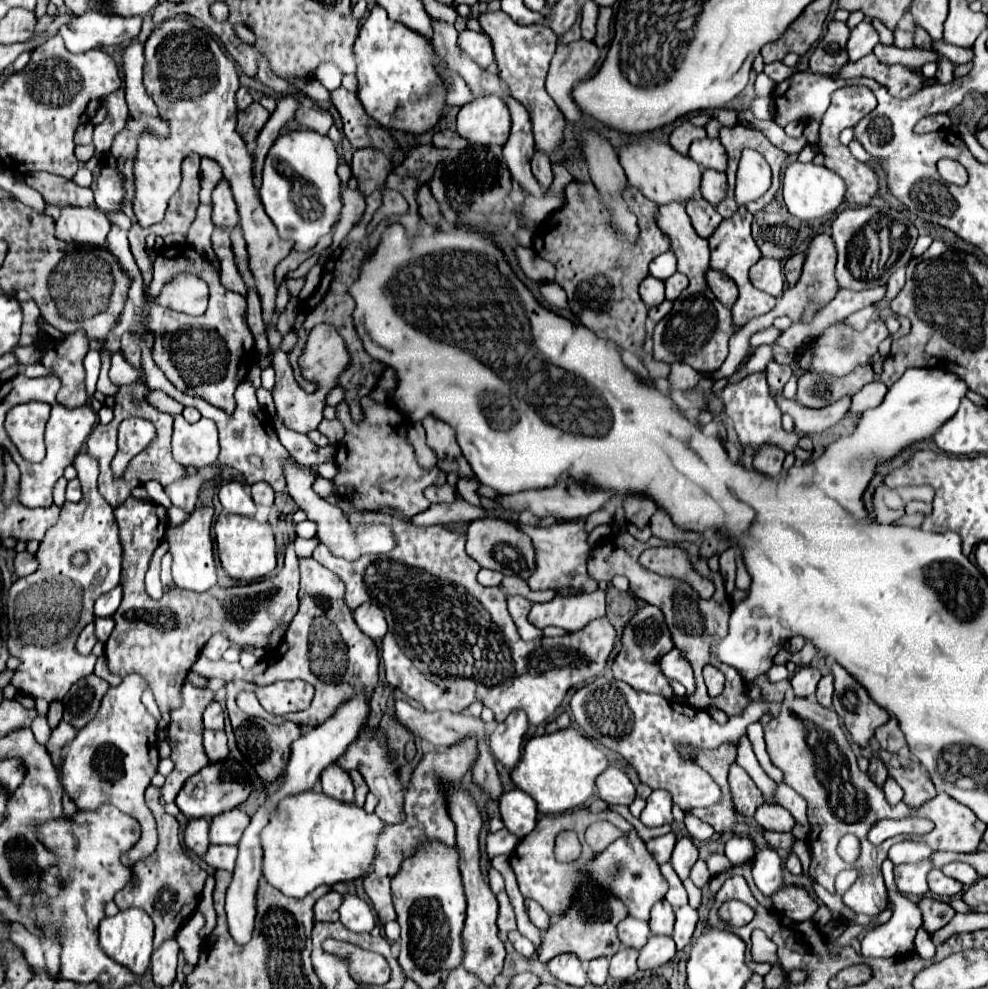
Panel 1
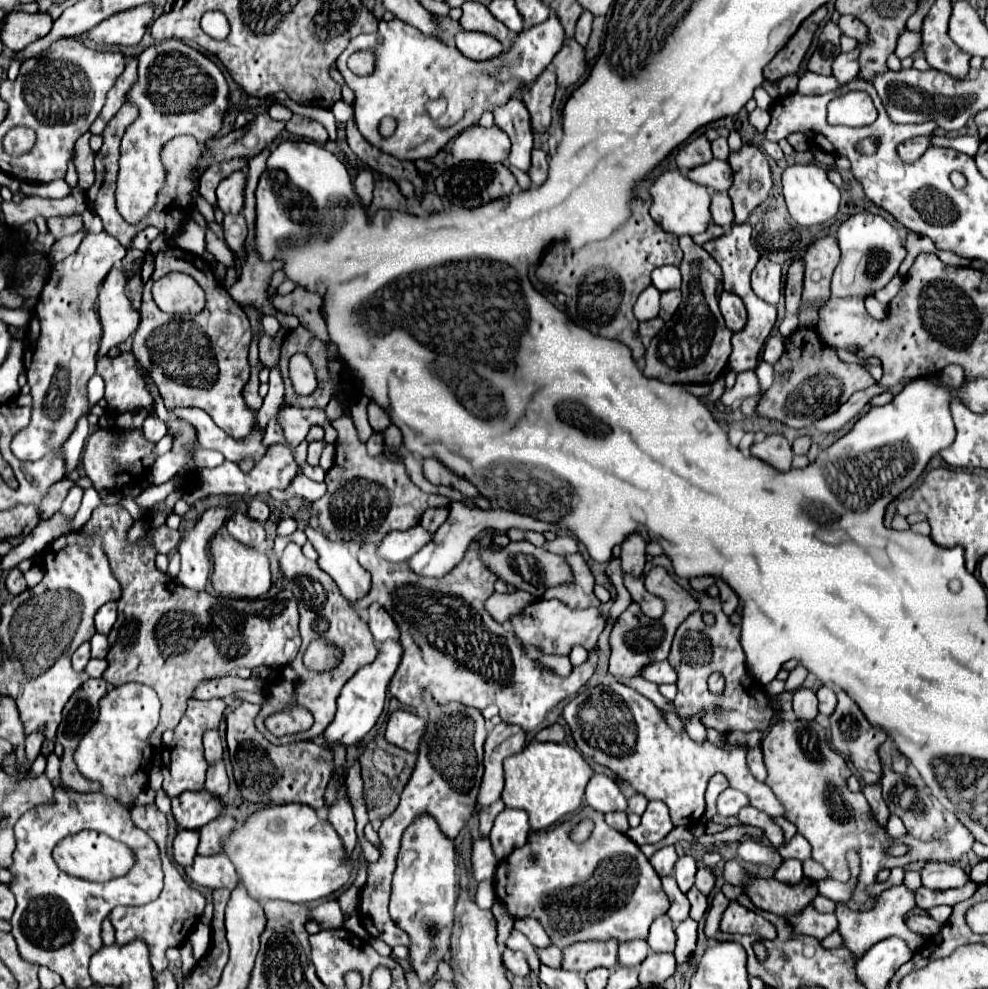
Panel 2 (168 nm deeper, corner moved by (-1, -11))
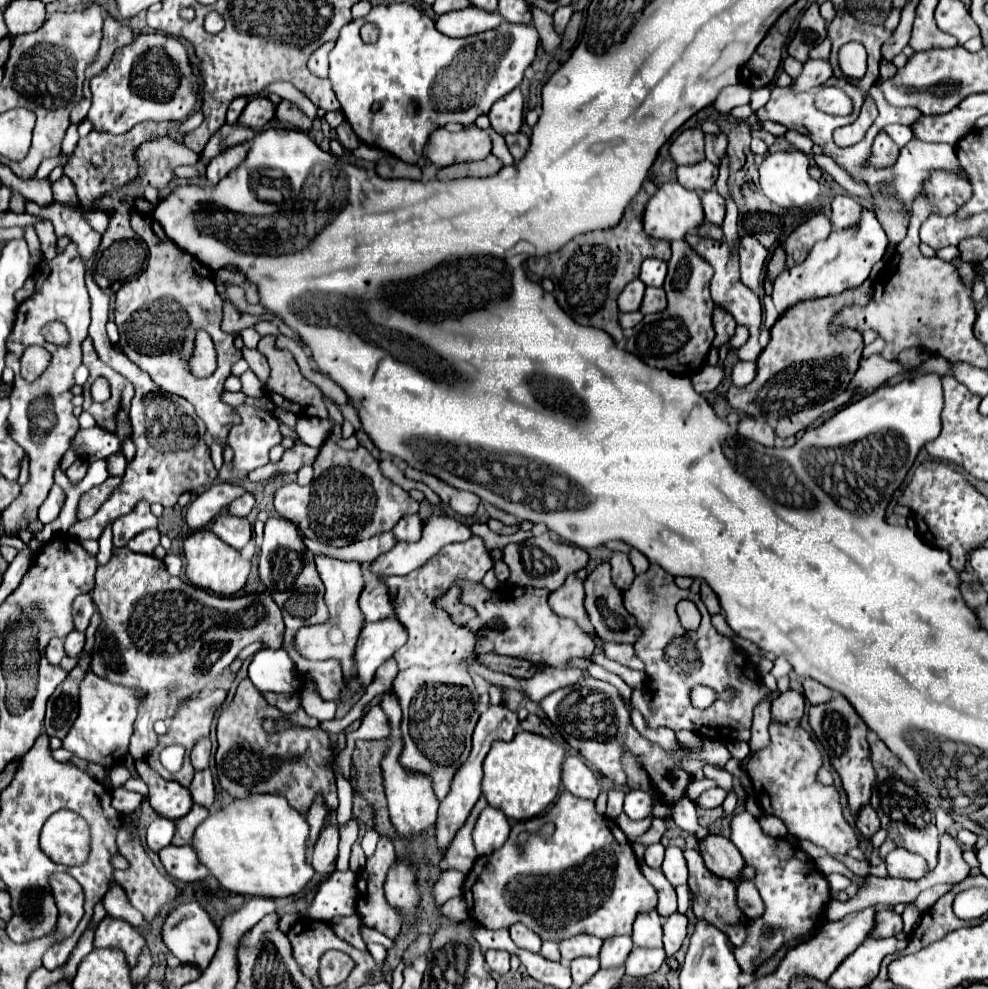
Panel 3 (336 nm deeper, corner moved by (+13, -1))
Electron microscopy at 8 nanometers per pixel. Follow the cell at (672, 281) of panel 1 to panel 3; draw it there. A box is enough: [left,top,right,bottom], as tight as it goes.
[640,288,666,314]

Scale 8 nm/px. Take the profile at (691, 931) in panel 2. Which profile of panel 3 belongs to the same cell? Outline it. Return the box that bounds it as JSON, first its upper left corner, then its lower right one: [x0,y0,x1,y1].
[664,912,688,956]

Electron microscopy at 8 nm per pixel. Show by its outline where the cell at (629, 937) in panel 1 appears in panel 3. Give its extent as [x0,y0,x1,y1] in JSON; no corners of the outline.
[600,936,632,968]

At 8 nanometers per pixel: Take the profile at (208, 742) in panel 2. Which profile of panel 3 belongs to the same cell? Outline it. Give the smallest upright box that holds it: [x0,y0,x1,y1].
[190,738,210,770]

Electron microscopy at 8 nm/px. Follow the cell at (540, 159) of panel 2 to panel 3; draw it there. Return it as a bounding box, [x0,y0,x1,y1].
[506,132,530,162]

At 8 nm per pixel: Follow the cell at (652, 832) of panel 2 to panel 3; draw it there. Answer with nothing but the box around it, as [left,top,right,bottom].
[624,790,652,820]

